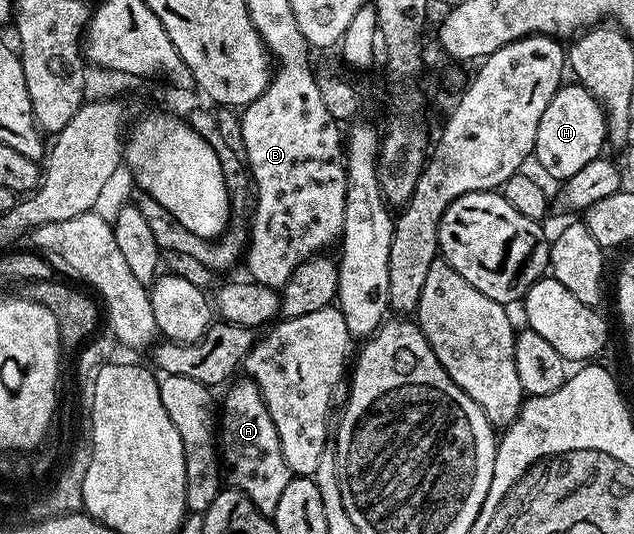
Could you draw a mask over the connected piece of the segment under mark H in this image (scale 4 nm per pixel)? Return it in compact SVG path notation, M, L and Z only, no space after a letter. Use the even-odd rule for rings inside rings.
M562 85L551 97L551 105L539 120L539 133L535 133L533 155L535 163L542 167L553 179L564 181L575 177L583 165L595 161L602 154L601 146L606 146L609 130L605 124L605 111L580 85Z

